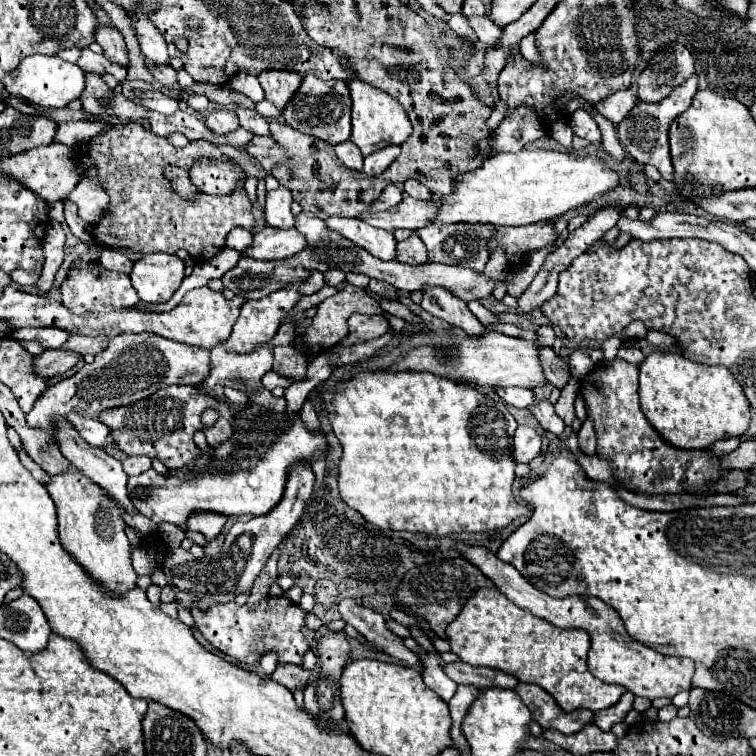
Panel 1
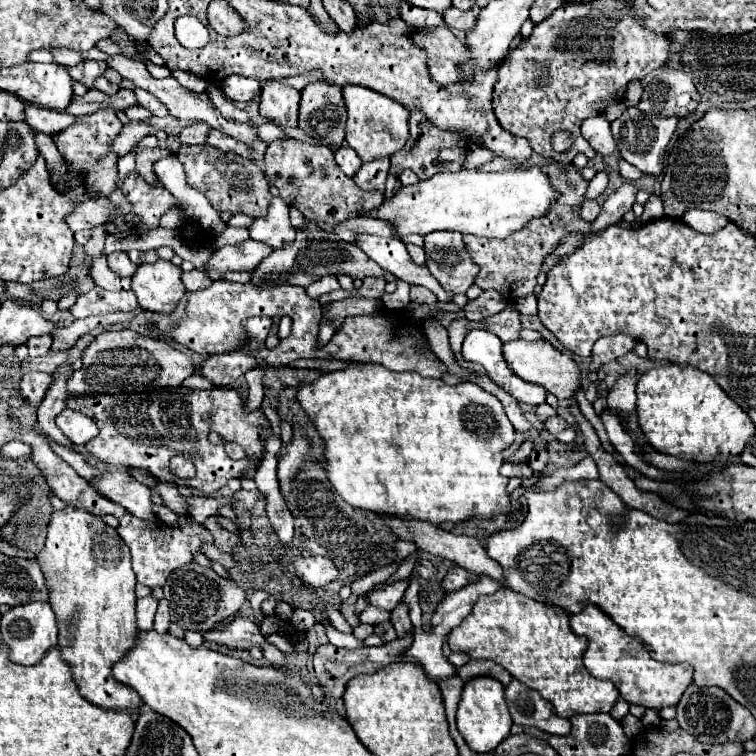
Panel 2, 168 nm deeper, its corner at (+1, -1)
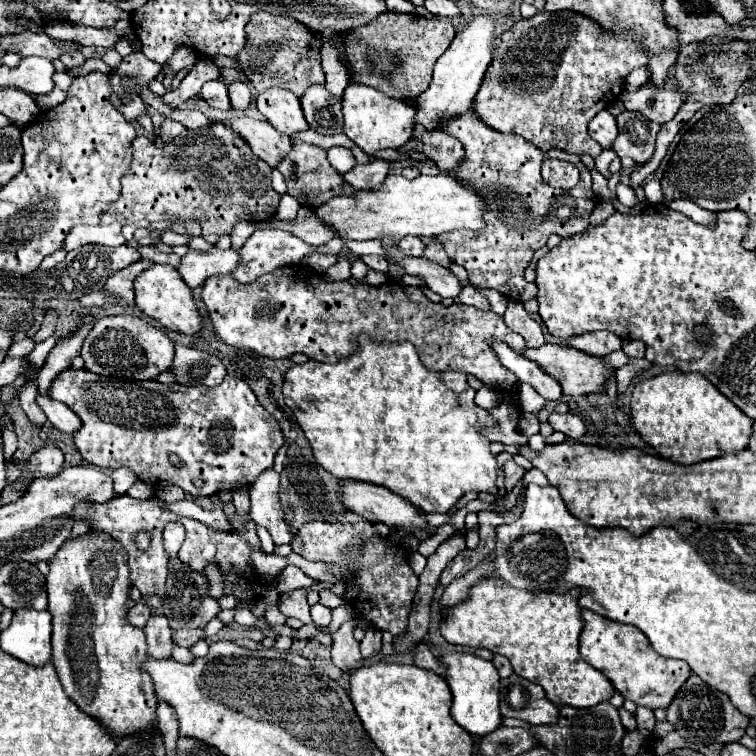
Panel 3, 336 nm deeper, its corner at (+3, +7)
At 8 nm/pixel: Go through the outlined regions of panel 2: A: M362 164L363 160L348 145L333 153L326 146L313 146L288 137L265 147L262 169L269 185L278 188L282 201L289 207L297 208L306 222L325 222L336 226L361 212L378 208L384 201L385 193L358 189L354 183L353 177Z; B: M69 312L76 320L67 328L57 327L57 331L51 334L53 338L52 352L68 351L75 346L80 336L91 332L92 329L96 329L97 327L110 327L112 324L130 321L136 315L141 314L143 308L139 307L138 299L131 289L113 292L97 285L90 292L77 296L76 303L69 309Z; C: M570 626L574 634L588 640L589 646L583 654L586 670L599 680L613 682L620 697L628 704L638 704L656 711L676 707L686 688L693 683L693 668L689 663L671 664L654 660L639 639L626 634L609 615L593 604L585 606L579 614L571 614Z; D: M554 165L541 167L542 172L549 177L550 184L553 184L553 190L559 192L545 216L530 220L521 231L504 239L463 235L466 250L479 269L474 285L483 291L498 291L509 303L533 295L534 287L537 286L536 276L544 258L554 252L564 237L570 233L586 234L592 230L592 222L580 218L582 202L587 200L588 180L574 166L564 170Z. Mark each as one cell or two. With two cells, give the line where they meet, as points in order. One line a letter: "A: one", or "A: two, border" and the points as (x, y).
A: two, border (334, 153), (335, 163), (352, 178)
B: two, border (138, 307), (130, 311), (115, 311), (76, 319)
C: one
D: one

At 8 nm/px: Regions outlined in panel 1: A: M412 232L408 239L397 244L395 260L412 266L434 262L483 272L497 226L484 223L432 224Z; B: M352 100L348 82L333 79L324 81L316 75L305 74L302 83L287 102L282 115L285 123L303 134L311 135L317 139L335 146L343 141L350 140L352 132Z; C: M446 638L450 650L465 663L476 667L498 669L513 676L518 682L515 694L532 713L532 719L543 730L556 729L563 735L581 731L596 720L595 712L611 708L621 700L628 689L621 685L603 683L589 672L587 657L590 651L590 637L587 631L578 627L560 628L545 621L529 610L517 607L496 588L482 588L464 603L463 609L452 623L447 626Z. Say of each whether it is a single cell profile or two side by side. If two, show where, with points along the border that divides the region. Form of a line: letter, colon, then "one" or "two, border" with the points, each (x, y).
A: two, border (417, 230), (416, 234), (424, 244), (428, 261)
B: one
C: two, border (518, 682), (537, 684), (546, 690), (566, 711), (583, 707), (590, 708), (594, 712)

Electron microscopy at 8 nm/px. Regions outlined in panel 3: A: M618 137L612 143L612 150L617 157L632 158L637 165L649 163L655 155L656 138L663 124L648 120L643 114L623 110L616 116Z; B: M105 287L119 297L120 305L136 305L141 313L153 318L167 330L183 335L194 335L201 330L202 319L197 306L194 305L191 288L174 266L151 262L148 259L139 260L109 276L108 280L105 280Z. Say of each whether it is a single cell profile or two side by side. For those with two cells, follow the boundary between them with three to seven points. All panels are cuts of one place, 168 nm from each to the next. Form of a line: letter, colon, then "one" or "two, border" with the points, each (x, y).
A: one
B: two, border (152, 263), (133, 279), (134, 303)

